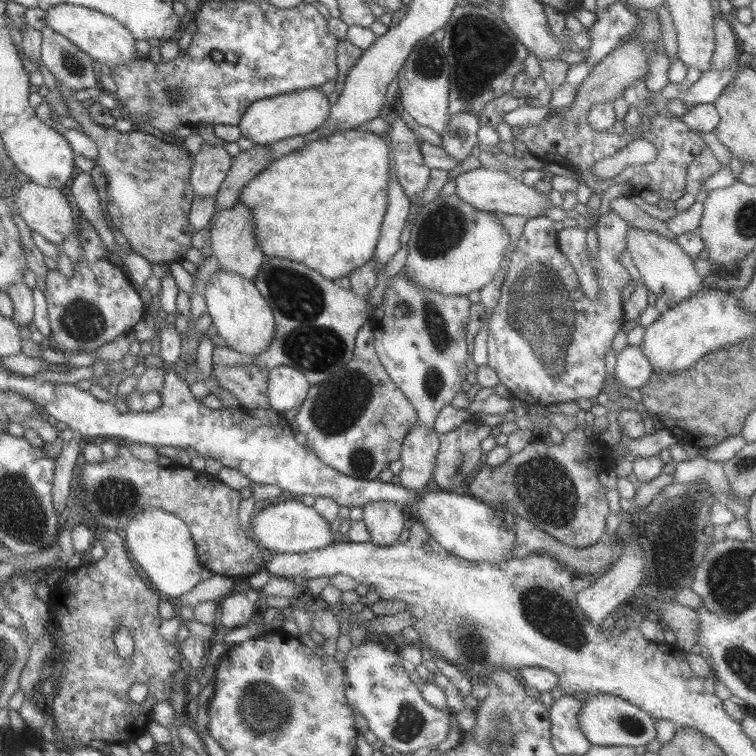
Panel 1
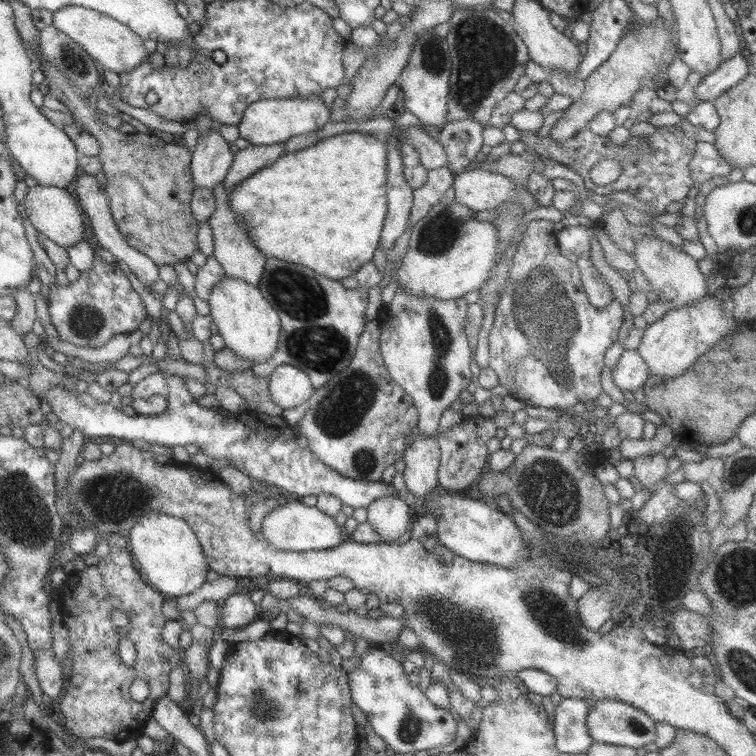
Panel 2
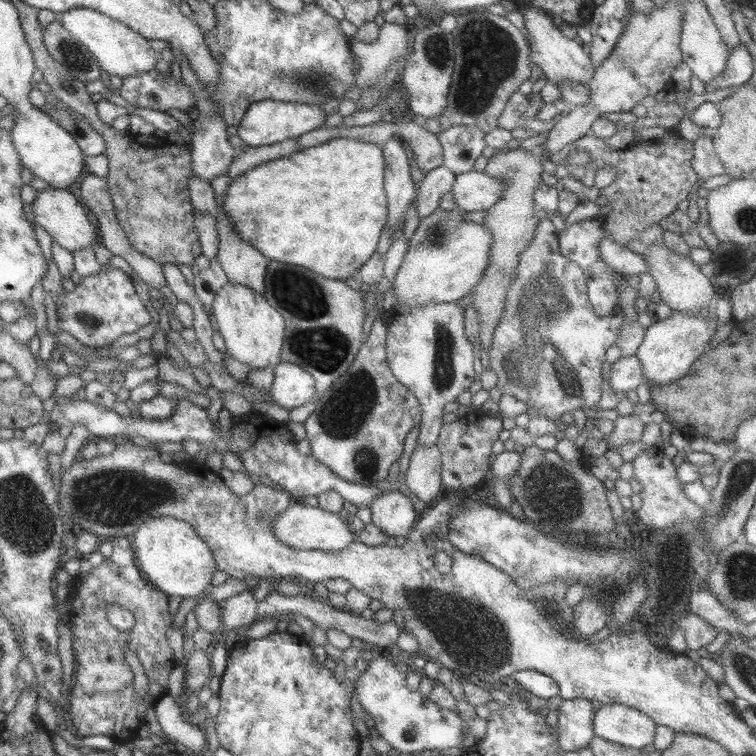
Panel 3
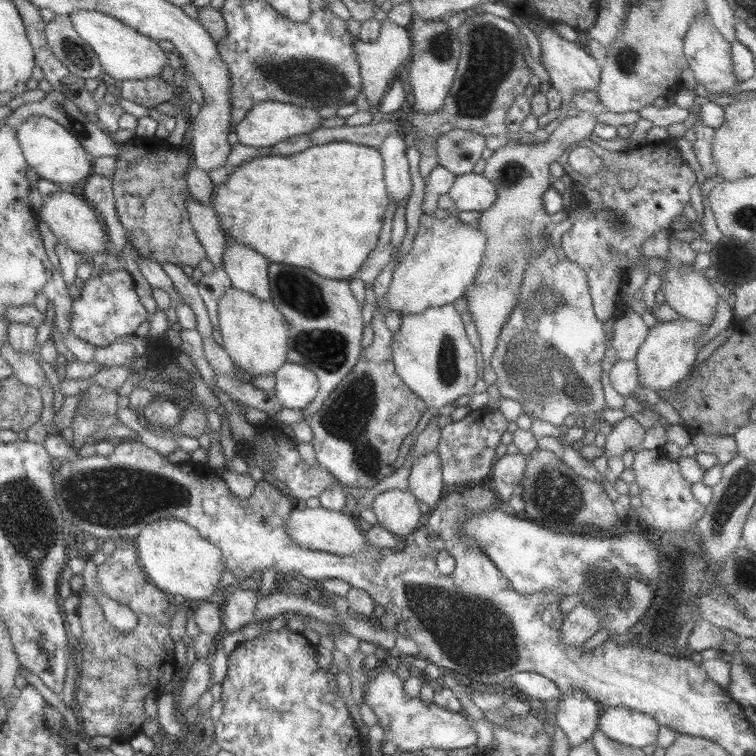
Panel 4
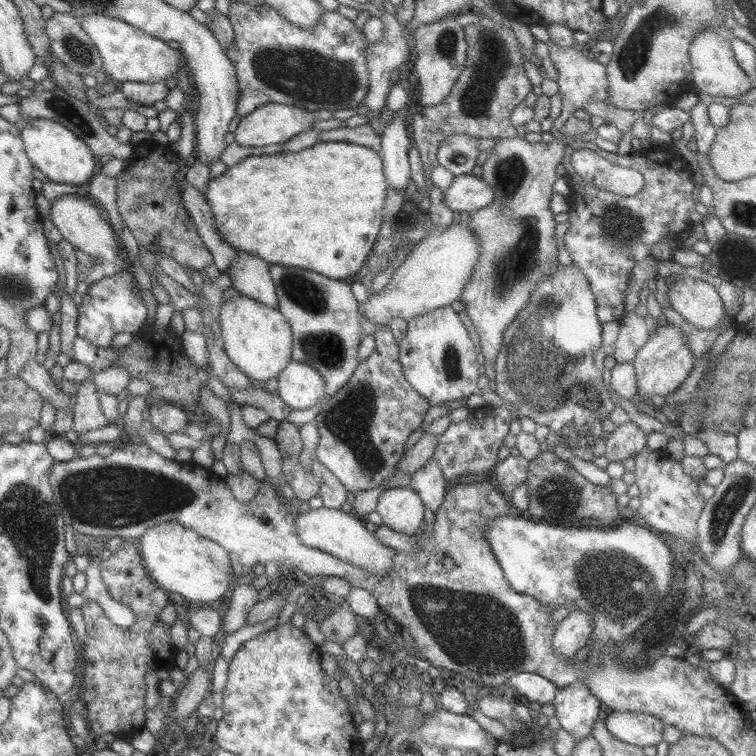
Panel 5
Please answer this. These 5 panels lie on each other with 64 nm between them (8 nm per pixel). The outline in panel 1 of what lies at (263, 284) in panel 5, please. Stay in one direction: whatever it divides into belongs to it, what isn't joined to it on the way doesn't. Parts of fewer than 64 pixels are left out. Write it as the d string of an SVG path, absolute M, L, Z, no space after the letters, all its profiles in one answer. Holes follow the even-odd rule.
M241 203L233 205L232 208L225 208L212 215L207 228L209 230L209 251L215 256L218 267L223 271L241 275L244 279L253 280L259 271L259 265L263 263L264 254L255 241L253 217L251 217L249 209Z

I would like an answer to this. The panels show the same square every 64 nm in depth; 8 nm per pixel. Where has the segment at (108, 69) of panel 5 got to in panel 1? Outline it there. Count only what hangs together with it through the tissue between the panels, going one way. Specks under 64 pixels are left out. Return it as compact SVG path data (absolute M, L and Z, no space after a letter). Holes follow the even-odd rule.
M57 4L45 9L43 22L45 22L45 27L51 28L57 34L61 34L63 38L67 38L69 42L73 43L73 46L77 46L79 50L82 50L89 58L96 60L99 64L112 67L135 59L135 54L133 54L135 38L119 22L98 13L96 10L82 6Z

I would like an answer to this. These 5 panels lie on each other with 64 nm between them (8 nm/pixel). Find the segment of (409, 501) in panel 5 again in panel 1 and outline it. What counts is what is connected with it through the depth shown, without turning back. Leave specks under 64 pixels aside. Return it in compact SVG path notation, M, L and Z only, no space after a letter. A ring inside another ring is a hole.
M371 502L362 510L360 521L367 529L369 543L375 546L389 546L397 542L401 529L409 524L406 510L400 504Z

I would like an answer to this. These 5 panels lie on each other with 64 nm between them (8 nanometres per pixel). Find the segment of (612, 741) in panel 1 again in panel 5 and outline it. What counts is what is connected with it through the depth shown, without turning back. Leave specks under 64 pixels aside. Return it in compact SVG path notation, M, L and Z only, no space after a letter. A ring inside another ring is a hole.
M612 711L601 720L605 730L631 746L655 746L661 741L661 731L665 724L649 714L629 711Z

